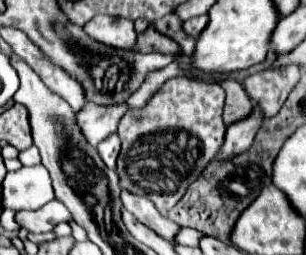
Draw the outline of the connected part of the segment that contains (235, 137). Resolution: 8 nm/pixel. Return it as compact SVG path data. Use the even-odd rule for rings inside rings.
M254 108L254 114L246 120L240 120L226 130L226 140L220 150L220 162L226 162L242 152L246 152L252 146L252 140L256 136L256 130L260 126L260 108Z

